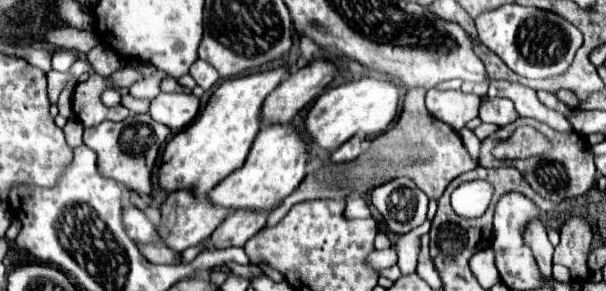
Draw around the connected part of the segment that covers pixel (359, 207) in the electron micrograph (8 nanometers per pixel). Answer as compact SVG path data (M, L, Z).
M348 197L348 215L350 217L370 217L370 209L362 197Z

